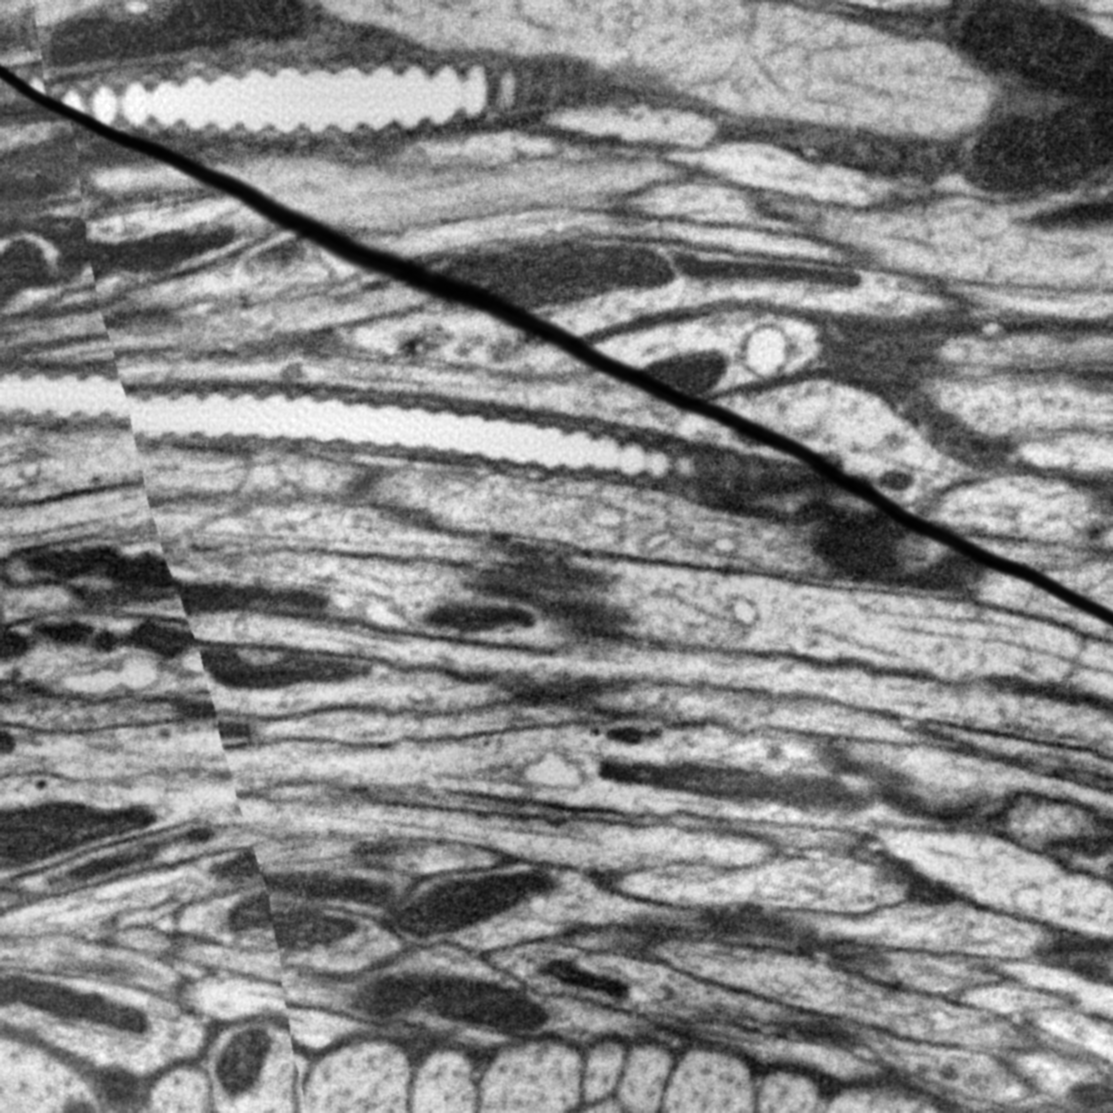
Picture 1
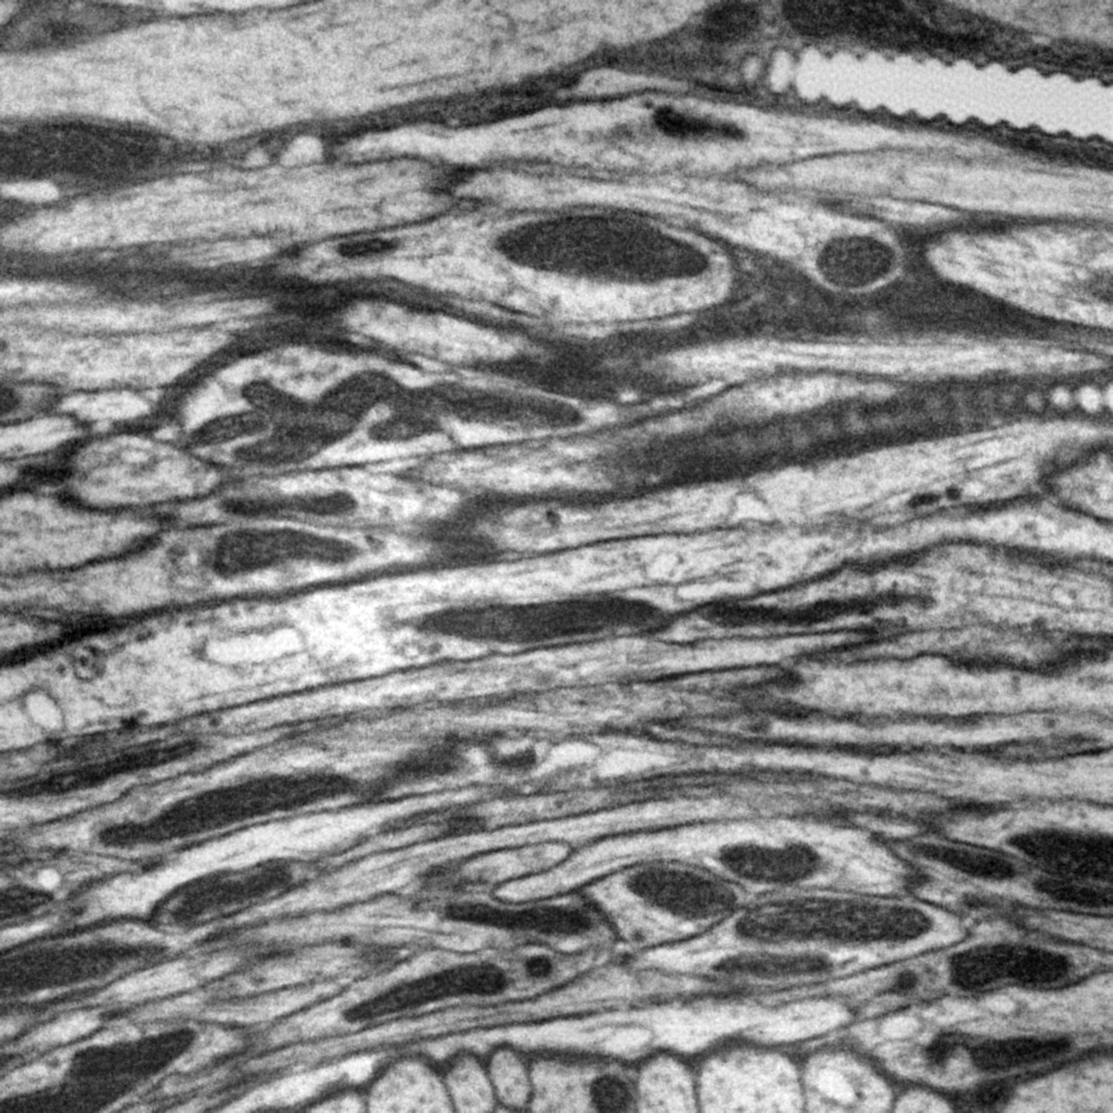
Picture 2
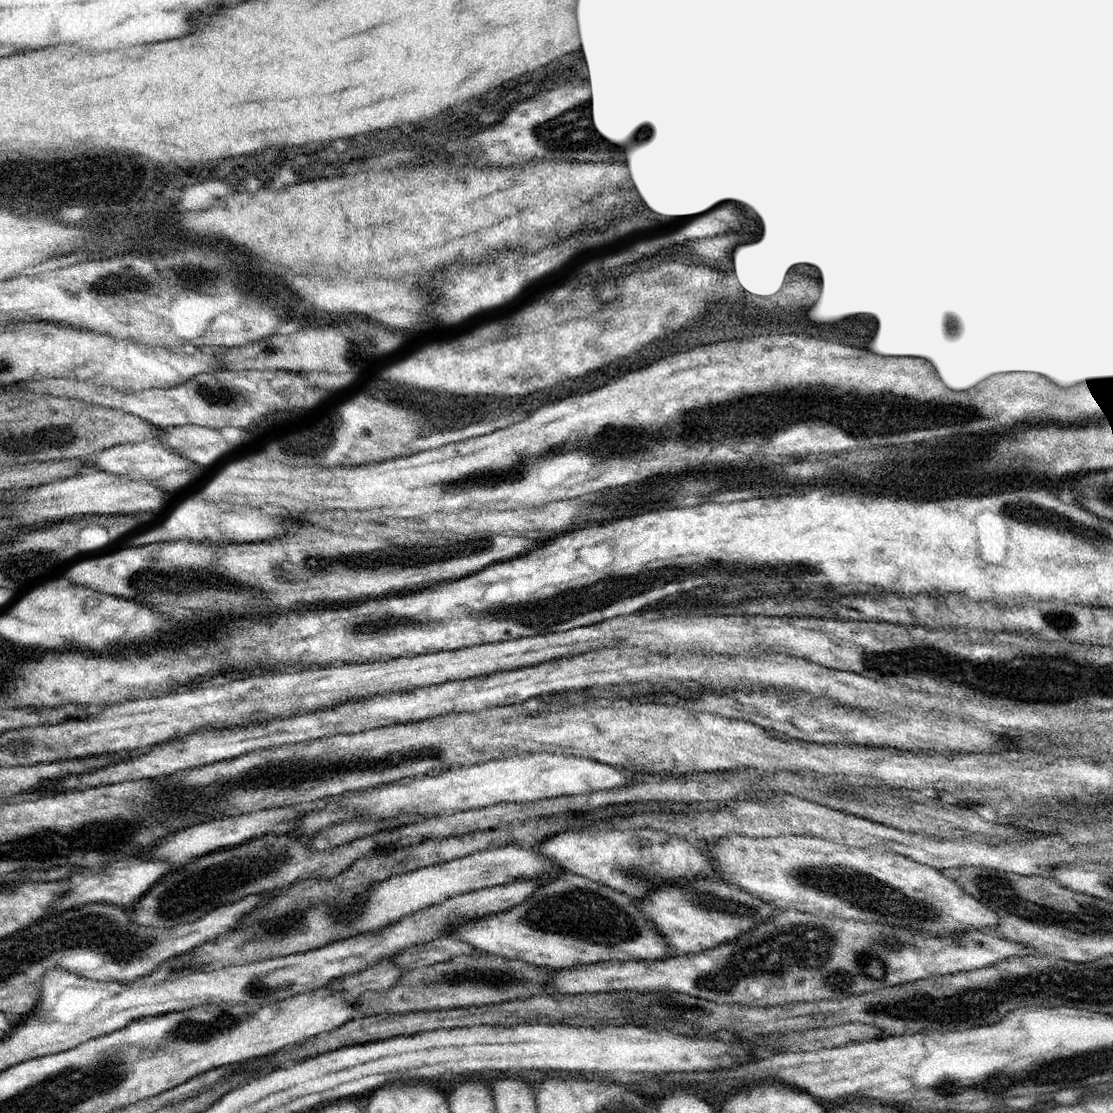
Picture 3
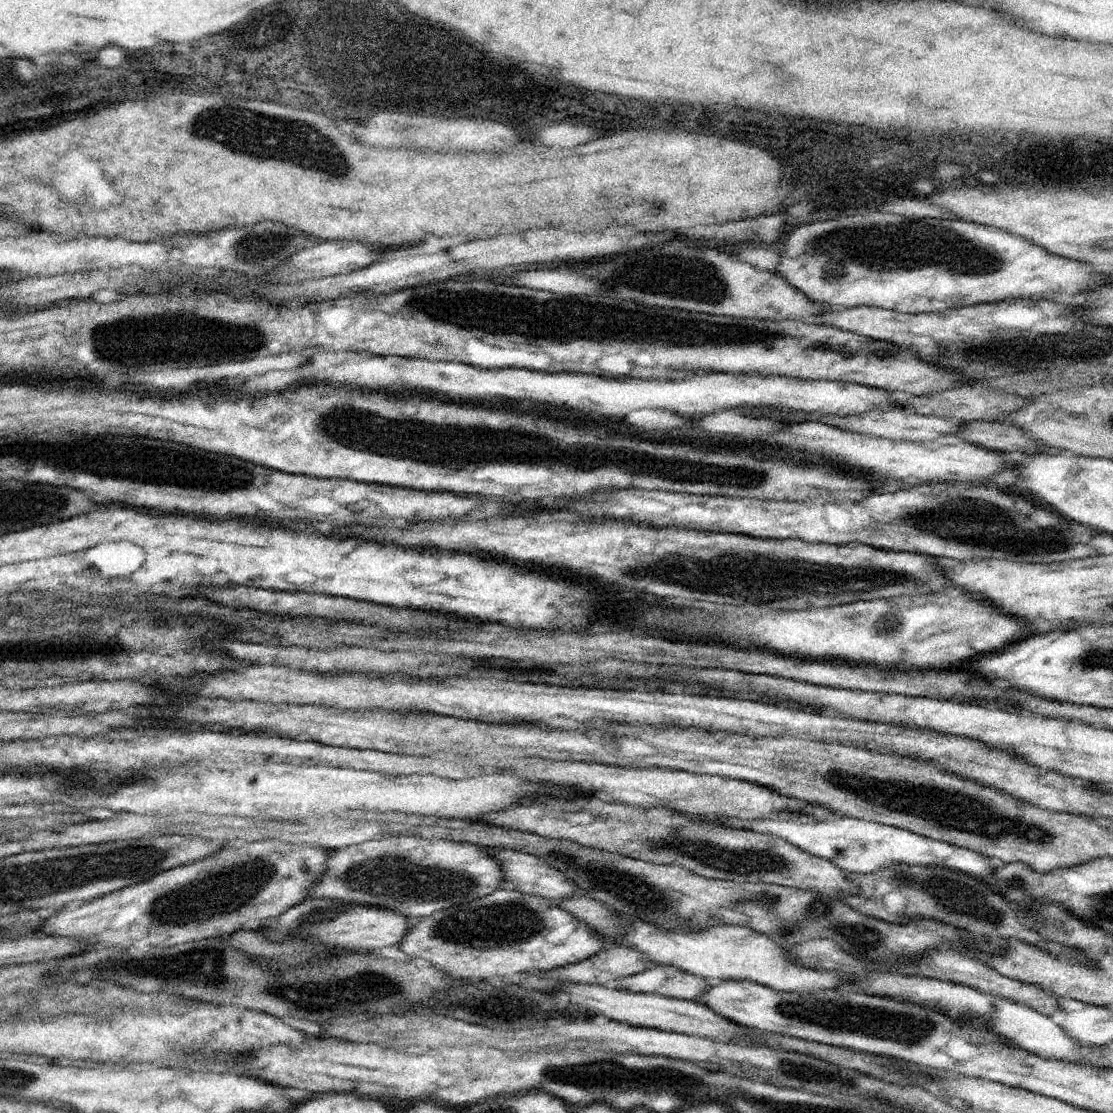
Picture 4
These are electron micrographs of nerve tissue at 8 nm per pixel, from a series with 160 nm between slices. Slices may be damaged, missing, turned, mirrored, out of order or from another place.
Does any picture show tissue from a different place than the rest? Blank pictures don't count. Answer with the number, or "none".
none

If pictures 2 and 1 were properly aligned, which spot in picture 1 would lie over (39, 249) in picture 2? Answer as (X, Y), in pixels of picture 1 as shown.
(1071, 277)

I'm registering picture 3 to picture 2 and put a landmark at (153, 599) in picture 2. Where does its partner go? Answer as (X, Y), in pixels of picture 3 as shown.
(155, 587)

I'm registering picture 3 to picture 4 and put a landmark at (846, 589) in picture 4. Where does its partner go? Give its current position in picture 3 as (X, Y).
(255, 592)

